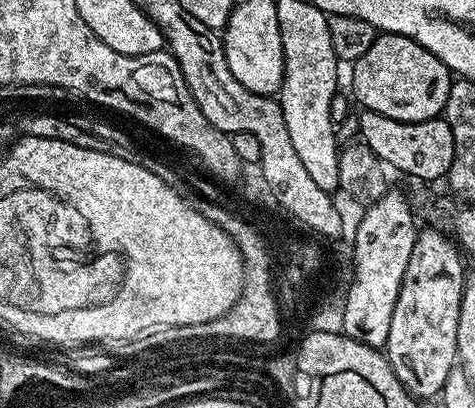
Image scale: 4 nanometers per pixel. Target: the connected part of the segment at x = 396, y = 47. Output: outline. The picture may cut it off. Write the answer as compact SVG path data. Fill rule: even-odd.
M379 33L372 48L353 65L351 87L359 107L401 122L423 122L445 111L452 71L416 40L403 34Z

